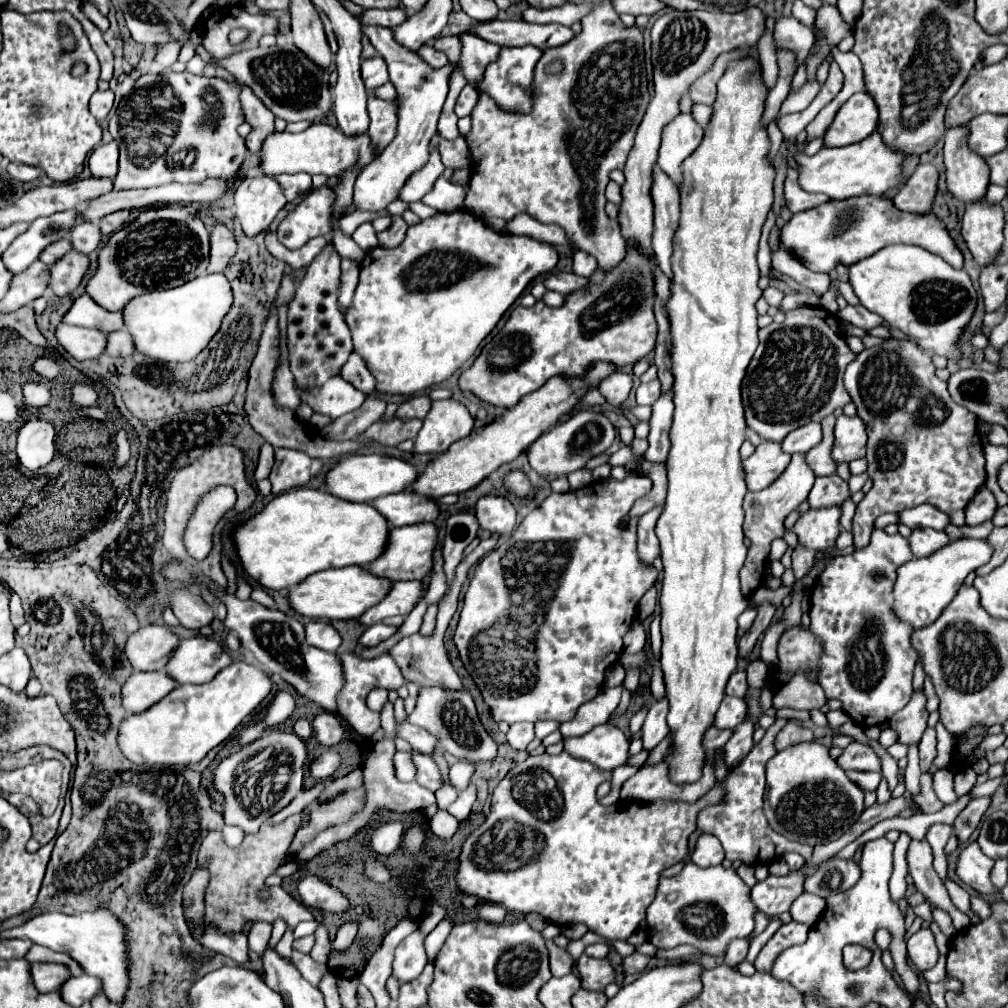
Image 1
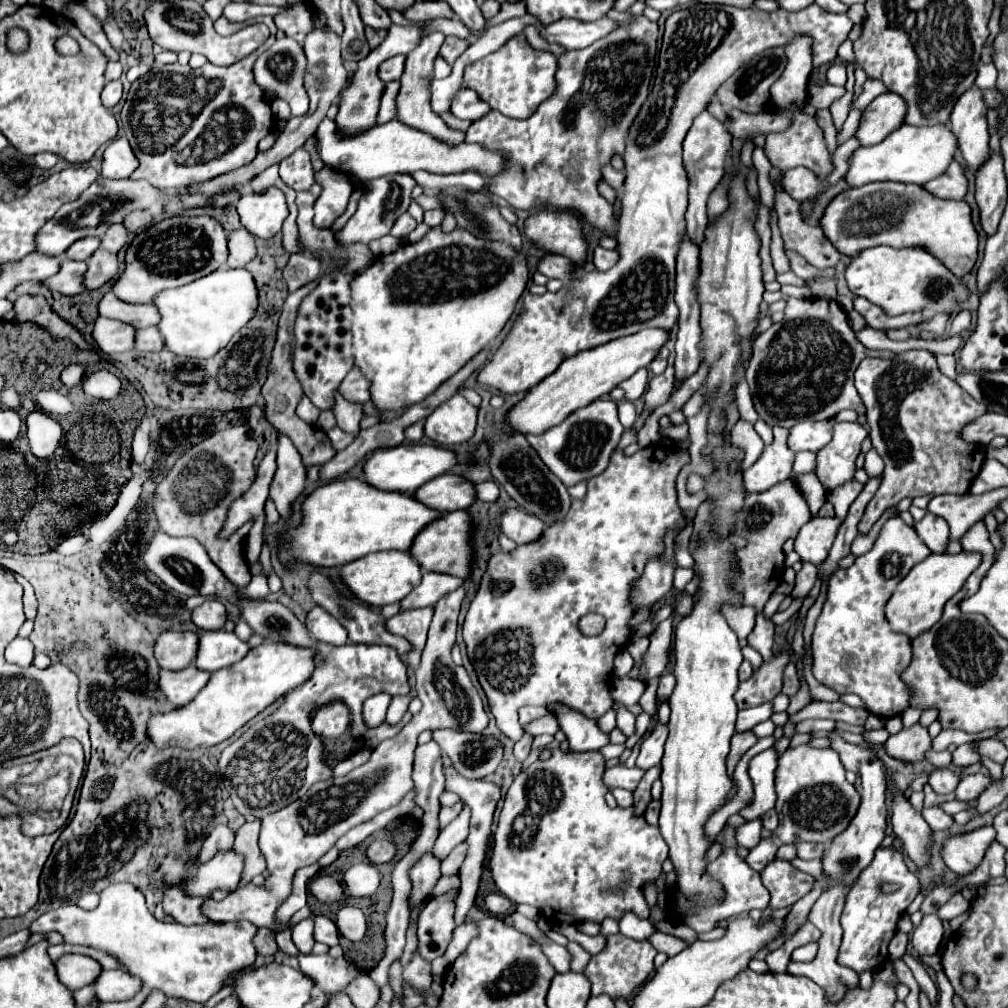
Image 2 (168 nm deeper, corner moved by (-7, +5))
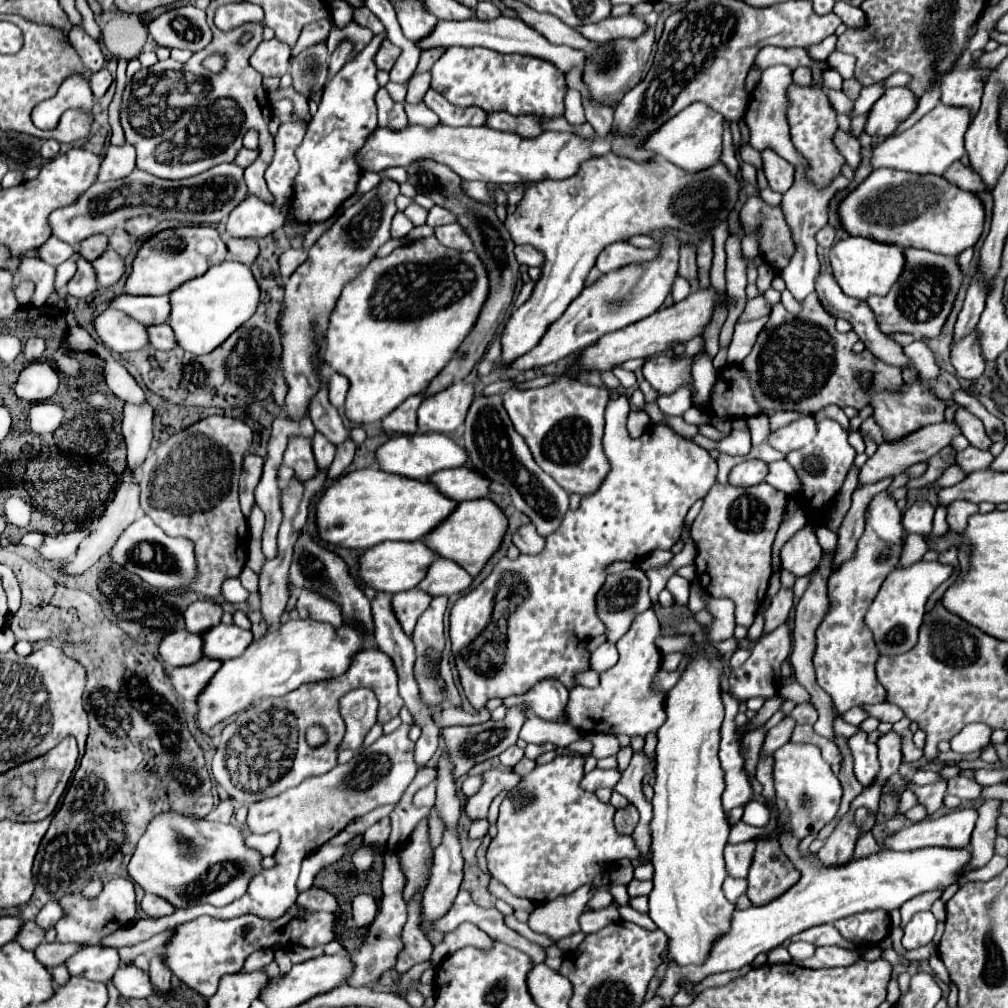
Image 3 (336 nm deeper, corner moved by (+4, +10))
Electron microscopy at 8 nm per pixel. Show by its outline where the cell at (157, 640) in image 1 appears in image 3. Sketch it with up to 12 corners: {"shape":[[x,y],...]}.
{"shape":[[176,630],[160,640],[158,652],[170,666],[202,658],[202,638]]}

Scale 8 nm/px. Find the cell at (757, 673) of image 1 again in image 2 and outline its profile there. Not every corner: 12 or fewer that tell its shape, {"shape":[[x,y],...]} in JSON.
{"shape":[[793,479],[747,493],[735,515],[741,603],[747,641],[773,655],[765,603],[783,577],[783,543],[811,519]]}

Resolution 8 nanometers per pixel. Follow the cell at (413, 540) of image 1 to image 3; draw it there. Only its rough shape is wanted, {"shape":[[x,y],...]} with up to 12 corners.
{"shape":[[488,498],[460,502],[422,542],[478,576],[506,516]]}

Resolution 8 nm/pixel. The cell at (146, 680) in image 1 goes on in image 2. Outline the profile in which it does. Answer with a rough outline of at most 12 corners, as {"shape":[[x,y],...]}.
{"shape":[[195,665],[161,671],[159,689],[181,707],[209,681]]}

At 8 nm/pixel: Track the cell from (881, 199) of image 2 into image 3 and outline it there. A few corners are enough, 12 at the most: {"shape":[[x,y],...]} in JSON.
{"shape":[[880,168],[840,228],[956,258],[984,208],[940,176]]}

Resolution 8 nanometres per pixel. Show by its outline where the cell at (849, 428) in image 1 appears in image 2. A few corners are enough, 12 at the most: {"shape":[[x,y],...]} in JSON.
{"shape":[[835,423],[817,453],[817,477],[829,491],[853,479],[869,435],[859,423]]}

